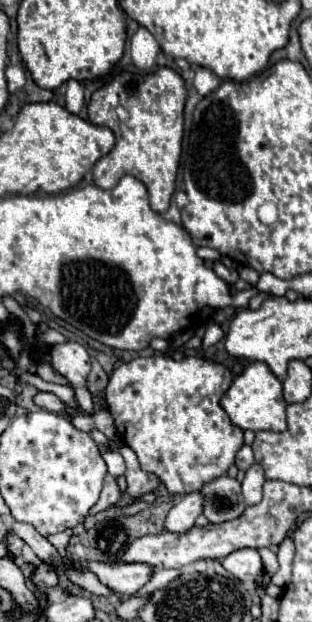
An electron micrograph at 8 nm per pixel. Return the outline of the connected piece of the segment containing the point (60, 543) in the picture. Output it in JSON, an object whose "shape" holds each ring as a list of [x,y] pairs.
{"shape":[[[66,530],[66,532],[60,532],[60,534],[54,534],[54,536],[50,536],[48,540],[60,550],[60,554],[64,554],[64,558],[66,558],[66,544],[68,544],[68,540],[70,540],[70,536],[72,536],[72,530]]]}

